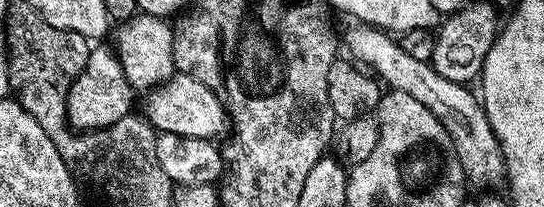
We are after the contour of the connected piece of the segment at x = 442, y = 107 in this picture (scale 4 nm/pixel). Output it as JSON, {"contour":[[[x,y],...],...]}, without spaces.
{"contour":[[[361,23],[354,28],[356,29],[350,33],[351,55],[349,56],[367,70],[377,74],[383,82],[386,80],[390,89],[404,91],[404,95],[412,95],[412,99],[424,103],[424,107],[428,107],[428,111],[432,111],[432,115],[440,119],[444,131],[448,131],[467,182],[473,188],[475,185],[476,188],[482,189],[478,191],[497,190],[499,188],[497,185],[501,186],[505,182],[506,164],[504,155],[500,151],[500,143],[488,123],[486,106],[476,96],[475,90],[473,93],[466,85],[444,79],[434,70],[431,62],[412,59],[412,55],[407,55],[402,44],[389,32]]]}

